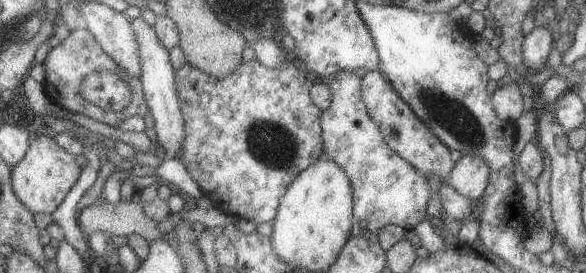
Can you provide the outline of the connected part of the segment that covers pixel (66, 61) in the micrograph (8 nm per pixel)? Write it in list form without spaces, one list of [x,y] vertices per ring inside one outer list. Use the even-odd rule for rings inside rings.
[[[81,25],[75,31],[63,34],[62,42],[56,48],[53,48],[47,58],[44,61],[44,68],[46,72],[46,78],[43,83],[46,95],[51,103],[59,106],[61,109],[69,111],[70,113],[83,114],[98,122],[103,122],[113,128],[118,128],[124,121],[133,116],[147,116],[149,108],[147,107],[144,91],[139,79],[129,75],[129,72],[125,68],[121,68],[111,56],[105,54],[105,50],[97,43],[97,40],[93,37],[93,34]],[[95,70],[109,70],[109,72],[115,72],[117,76],[121,76],[125,82],[131,86],[131,92],[133,92],[133,98],[129,102],[129,106],[121,112],[113,112],[113,110],[103,110],[87,102],[80,94],[79,88],[81,88],[81,82],[87,74],[91,74]]]

